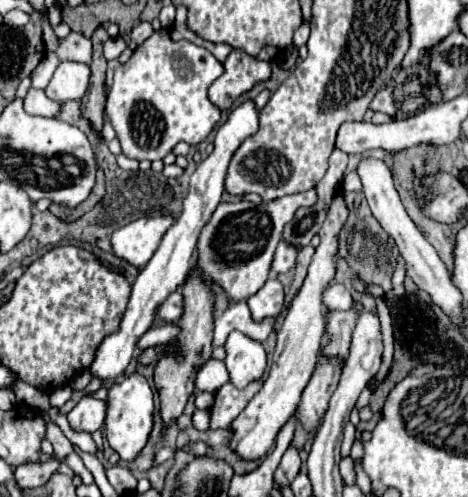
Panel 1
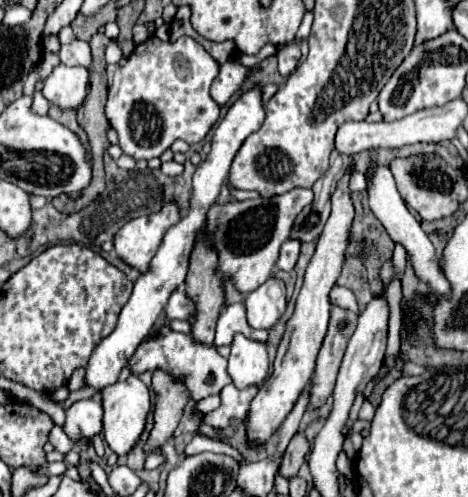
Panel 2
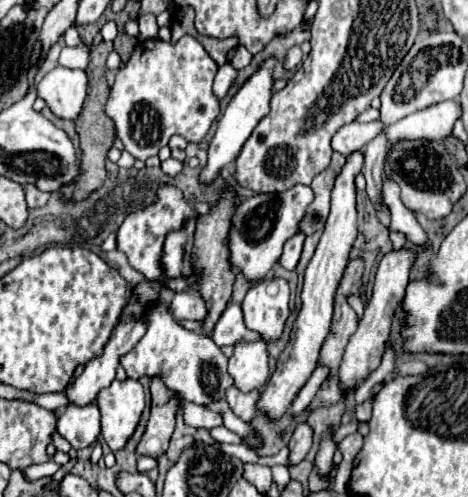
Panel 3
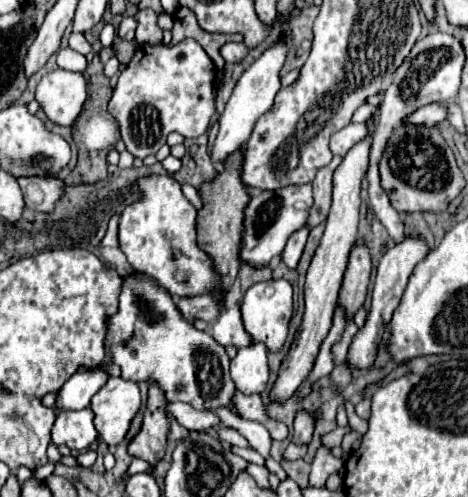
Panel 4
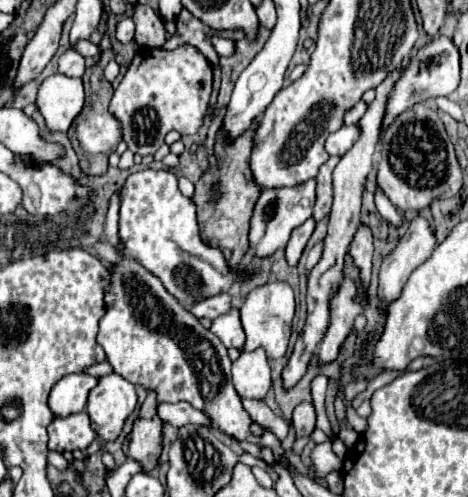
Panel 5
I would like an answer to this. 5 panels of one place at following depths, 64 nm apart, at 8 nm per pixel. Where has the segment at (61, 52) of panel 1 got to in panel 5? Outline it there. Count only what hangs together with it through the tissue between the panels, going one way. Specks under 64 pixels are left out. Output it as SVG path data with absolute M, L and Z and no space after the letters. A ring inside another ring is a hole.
M68 48L60 58L58 58L58 70L66 76L80 78L84 74L84 58L74 50Z

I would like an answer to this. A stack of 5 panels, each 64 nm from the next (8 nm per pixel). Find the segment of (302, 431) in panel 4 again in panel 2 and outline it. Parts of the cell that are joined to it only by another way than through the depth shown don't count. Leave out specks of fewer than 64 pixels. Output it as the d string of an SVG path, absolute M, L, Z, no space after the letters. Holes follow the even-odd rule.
M296 434L292 440L290 440L290 444L288 444L288 448L286 448L286 454L284 454L284 458L282 458L282 464L280 464L280 476L284 476L284 478L294 478L296 474L298 474L298 470L300 470L300 466L306 462L306 454L308 454L308 450L310 450L310 444L308 444L308 440L306 440L306 436L304 434Z

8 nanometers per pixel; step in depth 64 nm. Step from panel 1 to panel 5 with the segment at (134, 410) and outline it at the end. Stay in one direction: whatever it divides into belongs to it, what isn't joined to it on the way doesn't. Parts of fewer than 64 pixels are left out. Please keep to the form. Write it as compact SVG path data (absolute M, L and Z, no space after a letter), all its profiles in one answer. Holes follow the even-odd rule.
M118 374L102 376L98 386L90 392L86 412L92 430L104 440L116 440L124 428L126 418L134 412L138 396L134 386Z

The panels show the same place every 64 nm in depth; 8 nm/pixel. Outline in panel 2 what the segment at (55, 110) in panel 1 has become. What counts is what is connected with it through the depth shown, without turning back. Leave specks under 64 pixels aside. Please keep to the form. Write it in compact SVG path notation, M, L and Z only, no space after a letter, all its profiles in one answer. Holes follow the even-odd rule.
M34 92L34 96L32 96L32 112L36 112L36 114L48 114L48 110L50 110L50 102L42 96L42 92Z

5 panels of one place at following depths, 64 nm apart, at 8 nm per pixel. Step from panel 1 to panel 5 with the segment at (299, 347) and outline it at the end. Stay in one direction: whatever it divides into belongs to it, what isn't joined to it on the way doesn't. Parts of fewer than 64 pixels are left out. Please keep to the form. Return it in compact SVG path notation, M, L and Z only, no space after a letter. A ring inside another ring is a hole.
M394 70L376 88L376 100L370 104L370 108L366 110L366 114L358 122L358 126L362 130L360 138L340 158L338 166L334 168L334 204L332 204L332 212L330 212L330 220L328 220L328 234L324 238L322 256L320 256L318 264L312 268L312 272L308 274L308 294L306 294L308 318L306 318L304 330L300 334L300 342L302 342L304 348L294 348L288 364L282 370L282 386L286 390L294 388L300 382L300 378L306 374L308 364L310 364L312 356L316 354L316 346L320 344L320 340L324 338L324 332L328 330L328 324L330 324L330 300L336 294L336 288L340 286L342 270L344 270L344 256L348 254L352 236L356 234L356 230L360 226L360 202L362 202L362 192L364 192L366 176L372 170L372 156L374 156L376 146L378 146L380 126L382 126L382 118L384 118L384 110L386 110L386 100L388 100L388 96L392 92L392 86L396 84L398 78L400 78L400 70Z

